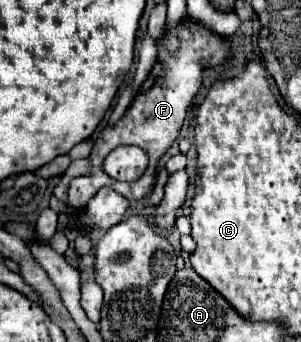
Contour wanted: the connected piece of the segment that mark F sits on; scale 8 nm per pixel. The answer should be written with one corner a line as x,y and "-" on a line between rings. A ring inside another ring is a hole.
184,19
178,25
176,33
180,37
180,51
174,55
168,55
162,49
162,45
158,45
158,61
152,67
148,79
142,83
132,105
126,109
124,117
114,127
106,127
102,131
102,135
94,142
90,154
94,173
90,177
76,177
70,181
70,187
68,187
68,205
70,207
74,207
74,209
86,207
90,197
94,197
96,191
104,185
114,187
126,199
140,199
152,189
152,185
156,181
156,177
154,177
156,163
168,151
168,147
174,143
174,139
178,137
180,127
186,117
186,111
202,85
200,69
208,67
208,65
218,65
230,55
230,43
226,43
218,33
210,31
208,27
204,27
200,23
190,23
190,19
-
108,145
136,145
136,147
140,147
148,155
148,167
146,167
144,175
136,181
120,183
120,181
112,179
108,173
104,173
102,163
104,163
106,155
110,153
110,149
106,149

